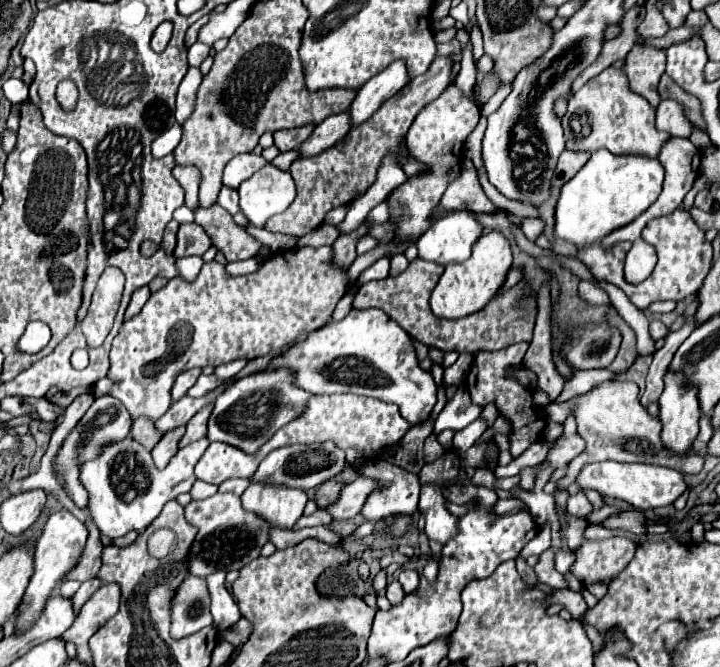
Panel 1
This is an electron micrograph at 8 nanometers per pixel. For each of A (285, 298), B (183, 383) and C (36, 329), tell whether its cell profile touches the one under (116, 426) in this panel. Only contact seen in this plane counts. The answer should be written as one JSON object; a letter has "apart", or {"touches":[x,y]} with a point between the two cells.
{"A":{"touches":[123,405]},"B":"apart","C":"apart"}

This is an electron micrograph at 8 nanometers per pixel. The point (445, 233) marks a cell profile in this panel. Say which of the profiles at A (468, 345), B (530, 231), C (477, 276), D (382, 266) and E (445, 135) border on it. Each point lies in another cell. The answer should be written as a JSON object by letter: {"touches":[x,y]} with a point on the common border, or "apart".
{"A":{"touches":[431,261]},"B":"apart","C":{"touches":[468,257]},"D":"apart","E":{"touches":[424,231]}}

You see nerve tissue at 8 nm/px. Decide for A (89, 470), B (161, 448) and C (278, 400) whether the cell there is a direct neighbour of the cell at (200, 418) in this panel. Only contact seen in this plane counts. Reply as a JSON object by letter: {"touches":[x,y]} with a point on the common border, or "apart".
{"A":{"touches":[193,441]},"B":{"touches":[183,436]},"C":{"touches":[208,418]}}

